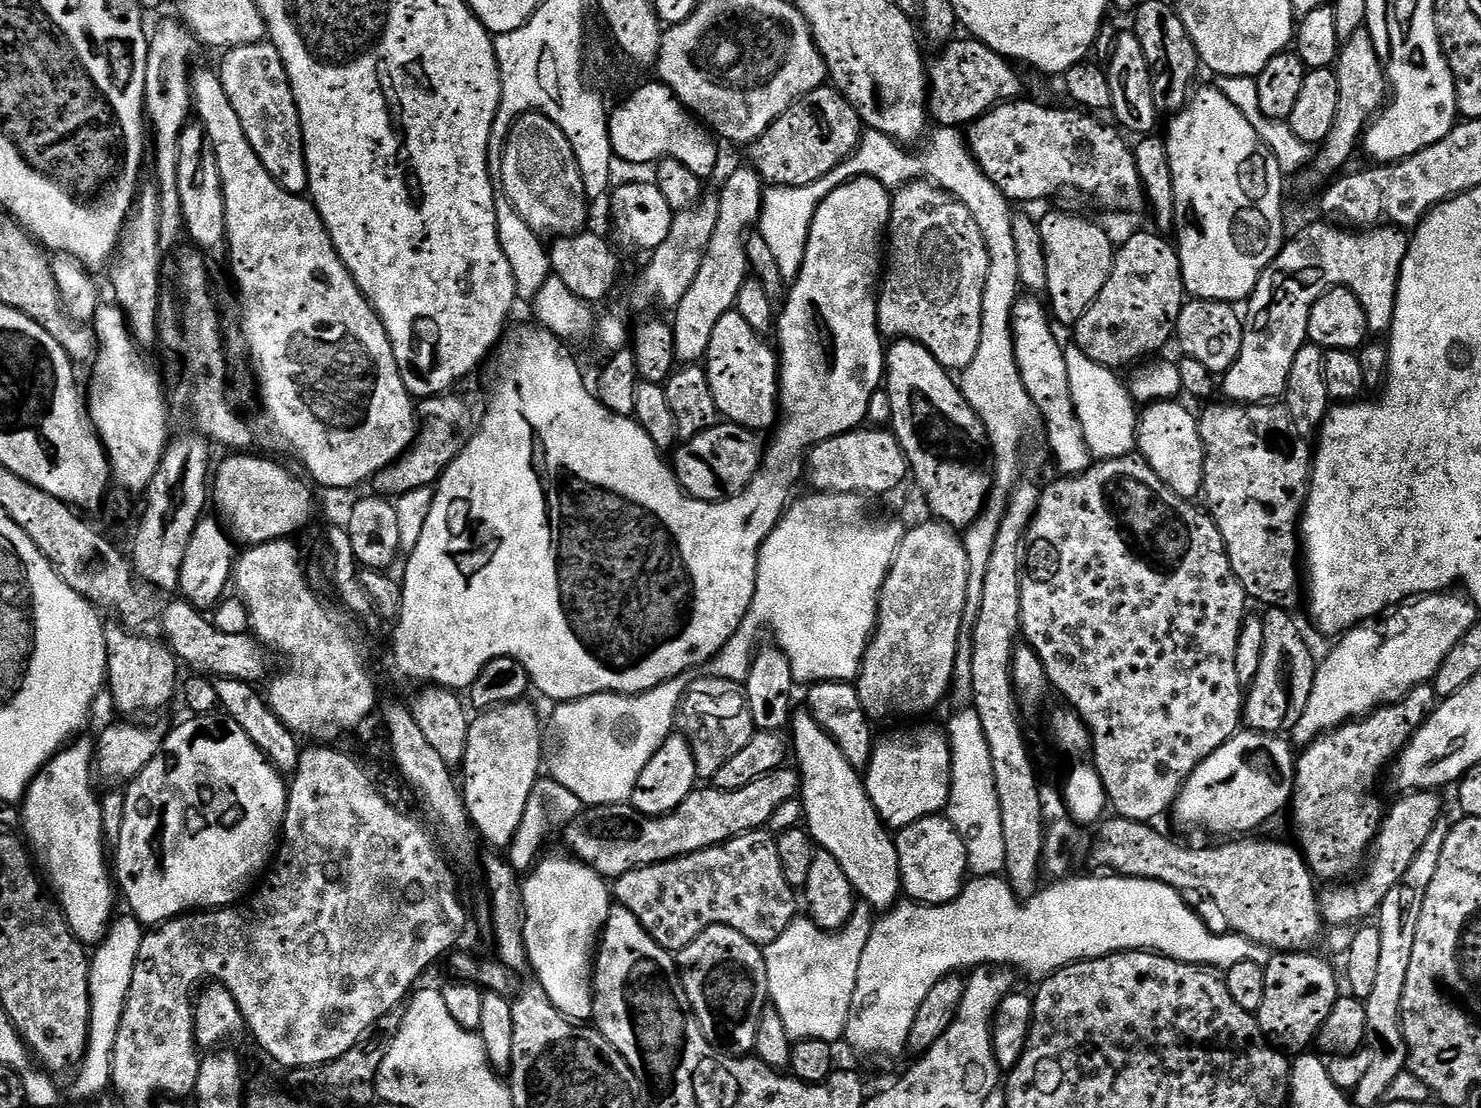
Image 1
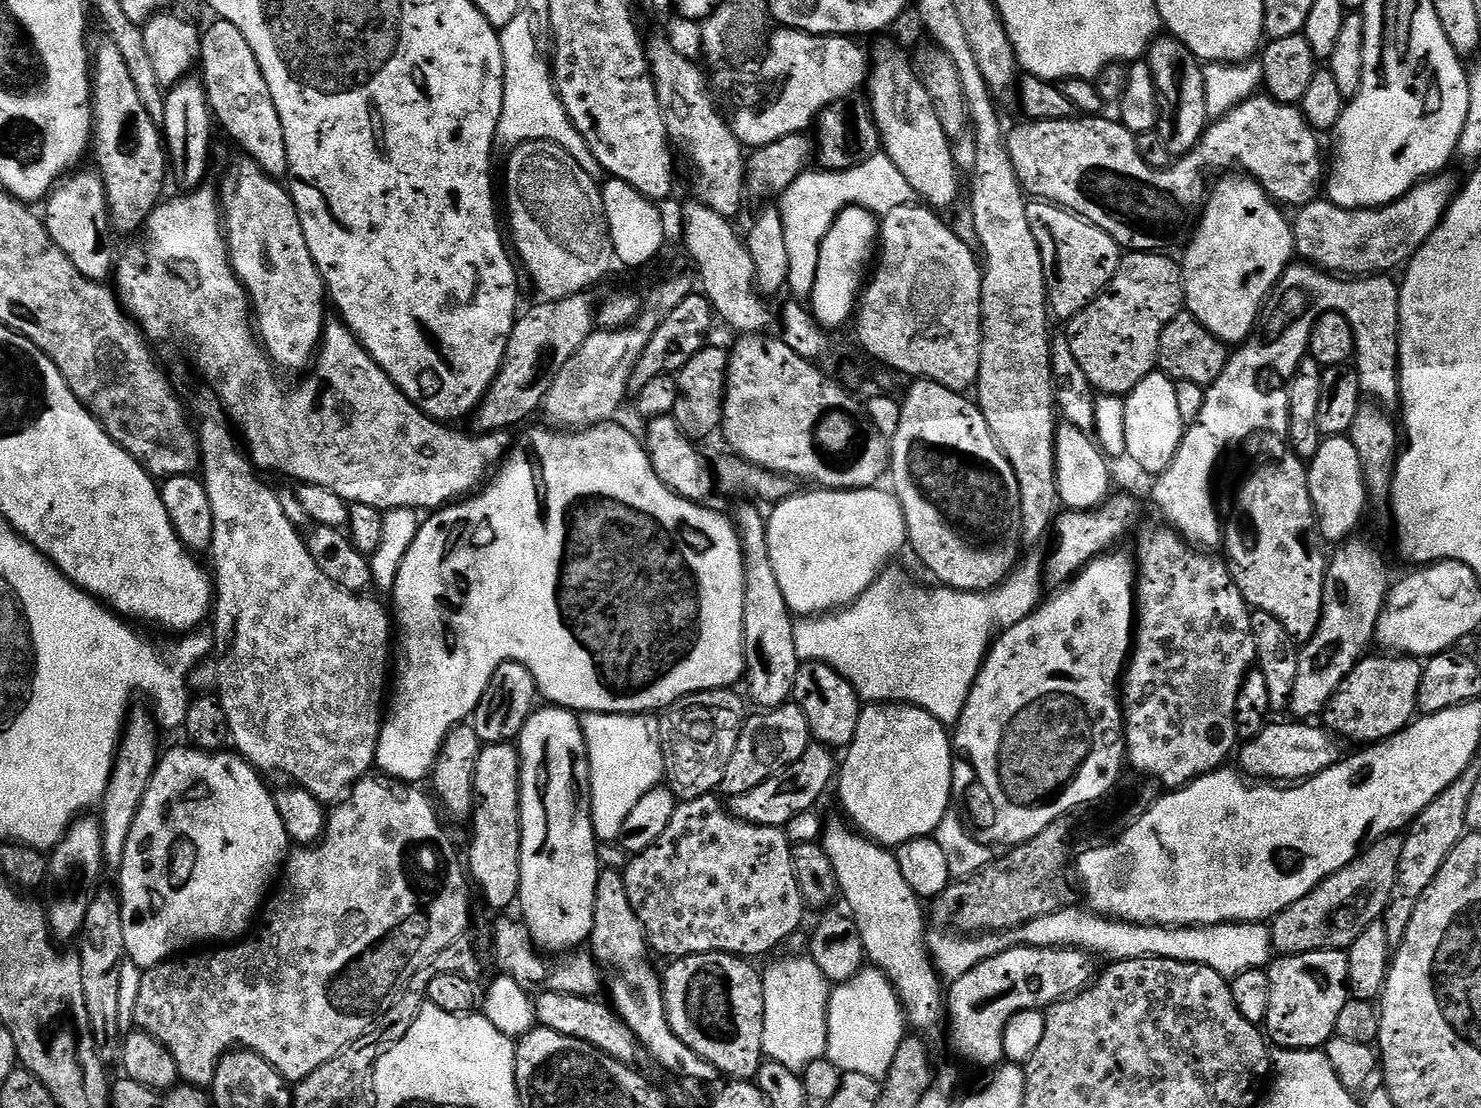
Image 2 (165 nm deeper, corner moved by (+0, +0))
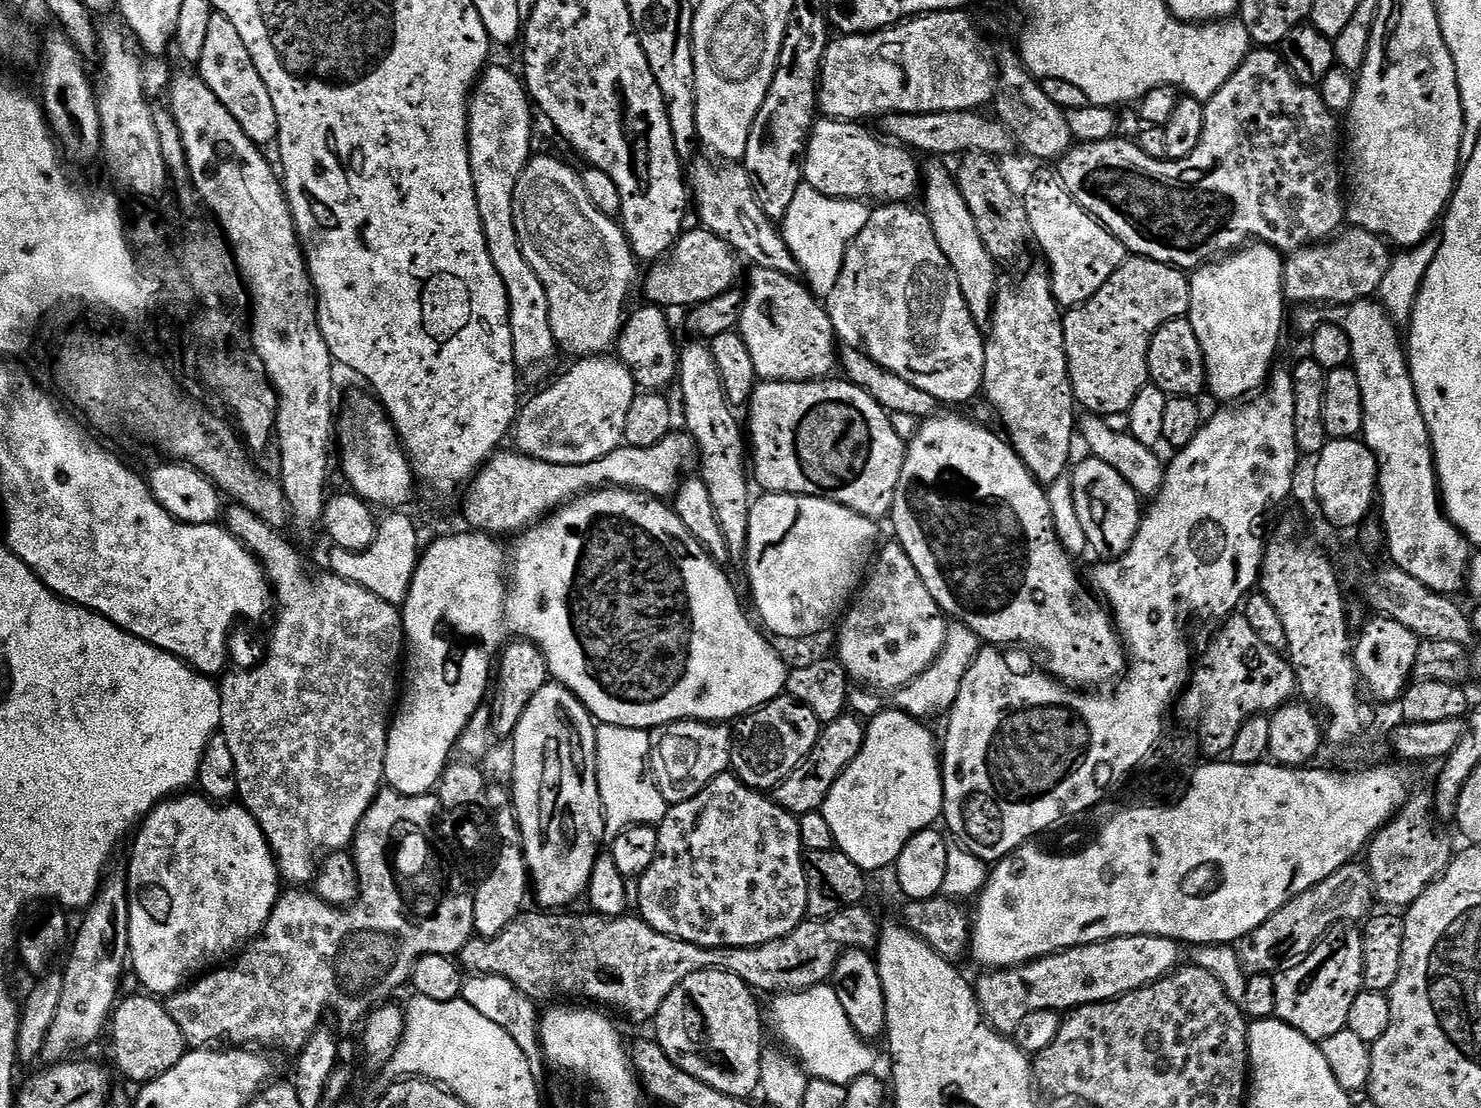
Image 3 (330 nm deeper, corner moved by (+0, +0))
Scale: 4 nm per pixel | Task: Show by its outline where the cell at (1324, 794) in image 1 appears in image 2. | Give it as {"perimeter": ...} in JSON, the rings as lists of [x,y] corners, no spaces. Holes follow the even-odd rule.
{"perimeter":[[[1403,654],[1372,655],[1365,655],[1354,670],[1342,678],[1322,713],[1323,727],[1337,738],[1353,740],[1356,746],[1389,740],[1418,716],[1418,686],[1422,686],[1424,664],[1417,657]]]}

